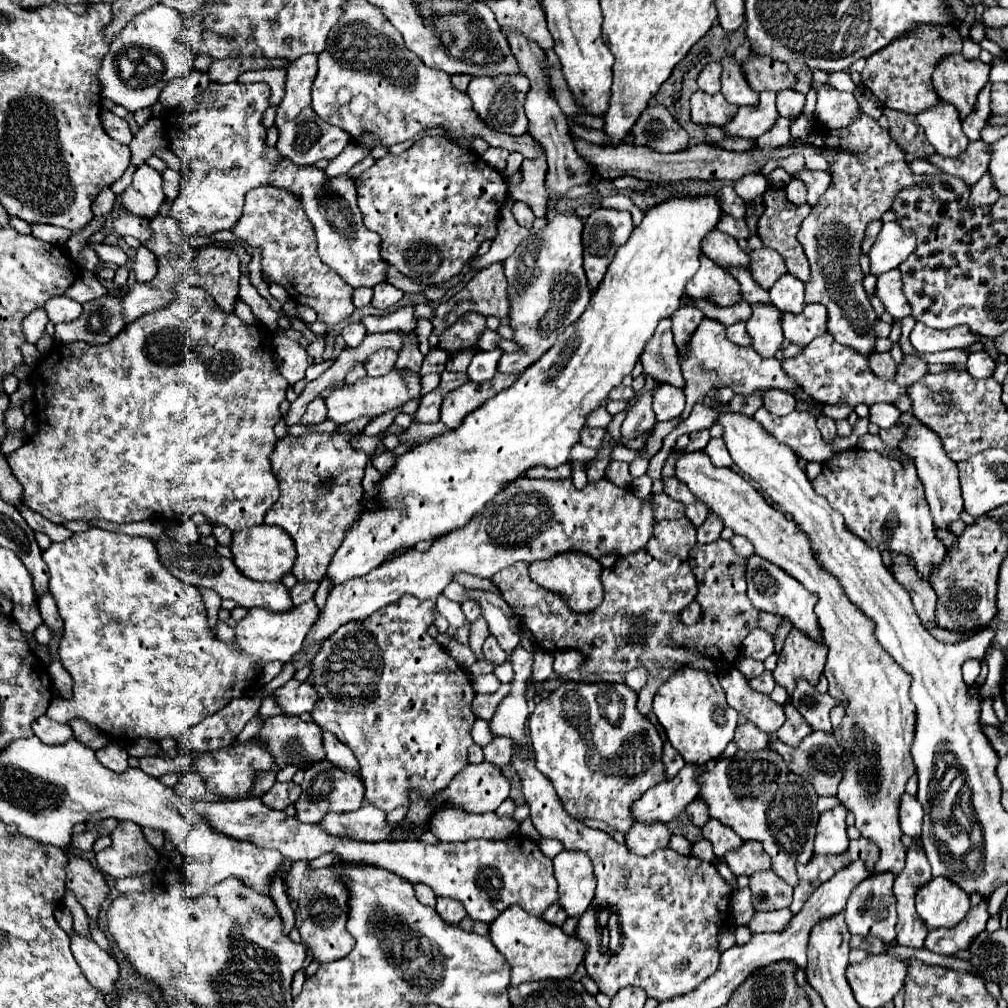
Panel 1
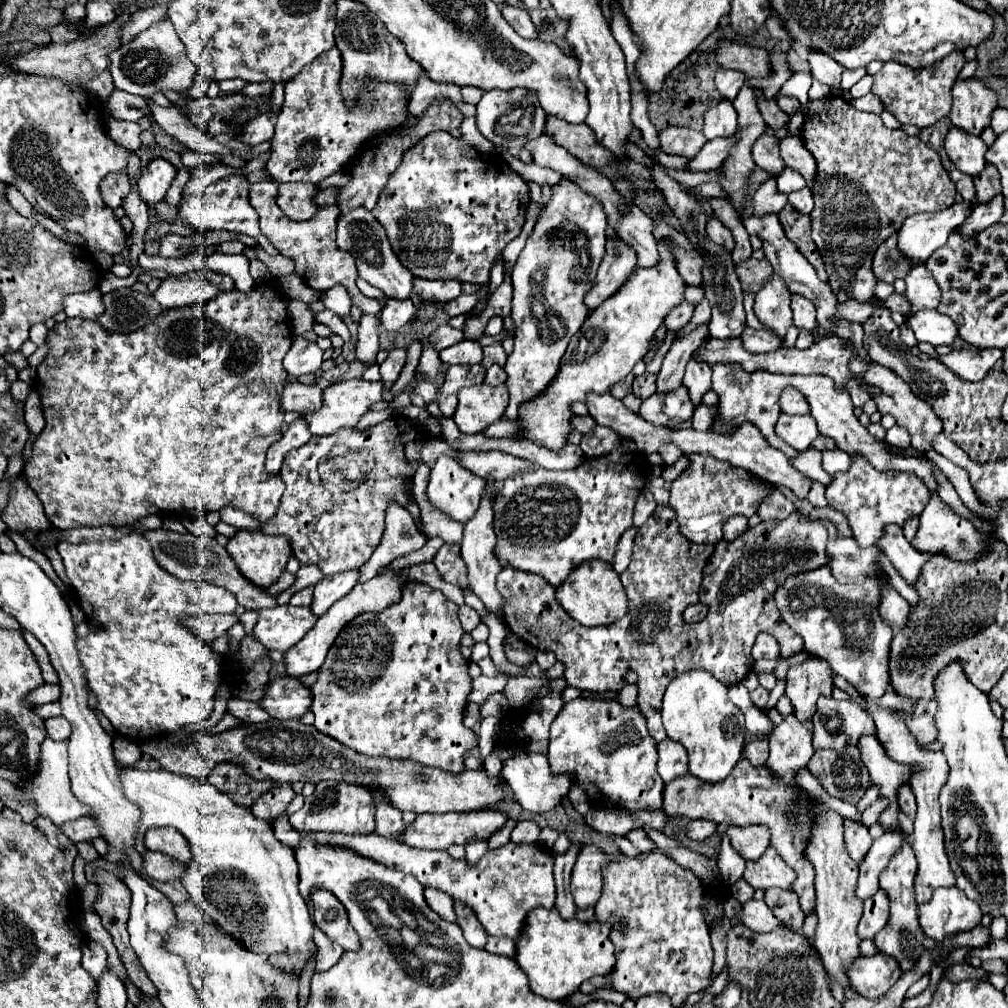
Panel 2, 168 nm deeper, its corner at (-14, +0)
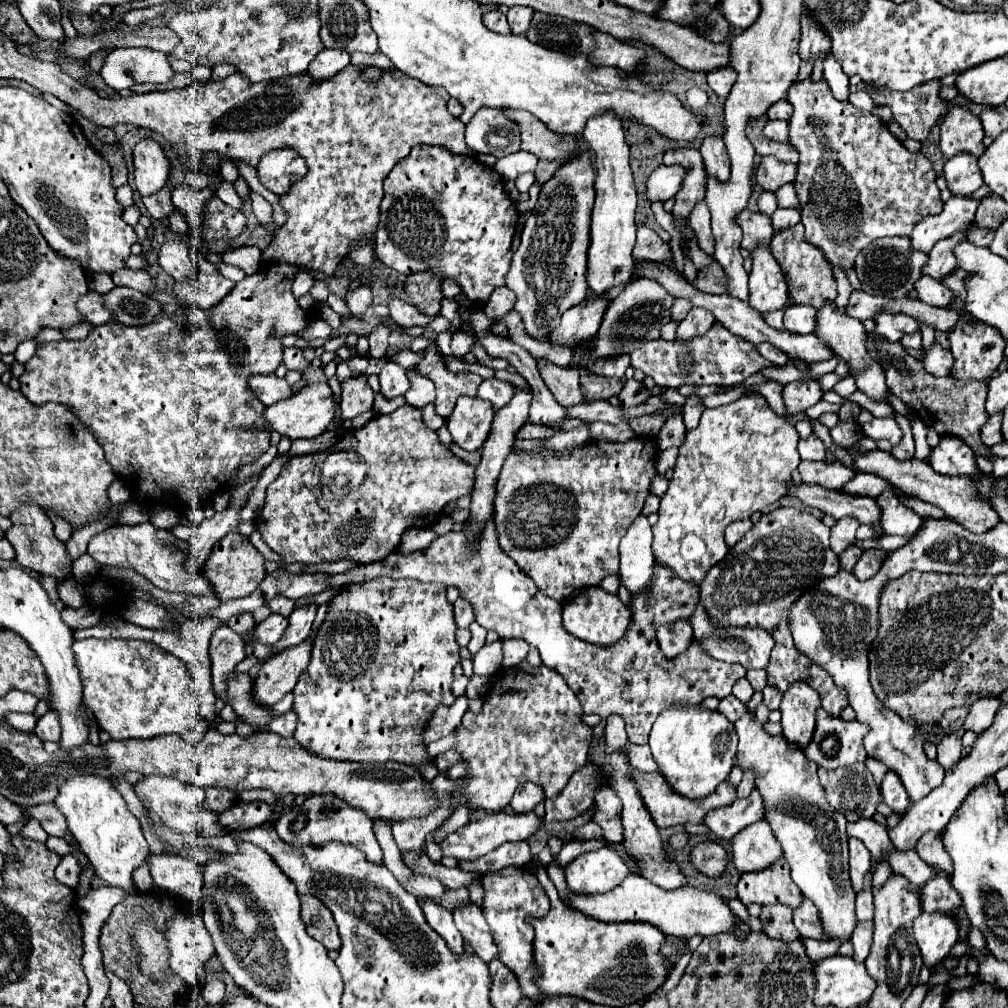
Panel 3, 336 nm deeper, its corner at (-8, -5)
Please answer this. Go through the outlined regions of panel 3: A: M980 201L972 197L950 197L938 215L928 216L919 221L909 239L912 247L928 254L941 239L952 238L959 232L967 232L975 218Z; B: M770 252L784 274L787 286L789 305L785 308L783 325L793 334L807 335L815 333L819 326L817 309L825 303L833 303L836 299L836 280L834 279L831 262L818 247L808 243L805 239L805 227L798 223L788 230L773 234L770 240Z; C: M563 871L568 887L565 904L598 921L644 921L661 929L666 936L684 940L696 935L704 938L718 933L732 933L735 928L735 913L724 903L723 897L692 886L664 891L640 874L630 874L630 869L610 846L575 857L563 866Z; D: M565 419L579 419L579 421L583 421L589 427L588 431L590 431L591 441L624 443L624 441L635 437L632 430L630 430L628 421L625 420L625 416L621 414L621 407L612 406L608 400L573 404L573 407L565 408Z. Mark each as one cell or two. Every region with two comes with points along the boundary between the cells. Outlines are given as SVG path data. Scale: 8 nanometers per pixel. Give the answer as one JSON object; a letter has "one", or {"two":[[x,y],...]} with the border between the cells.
{"A":"one","B":{"two":[[789,304],[809,304],[816,310]]},"C":{"two":[[631,874],[618,886],[603,893],[577,893],[568,890]]},"D":{"two":[[625,420],[618,423],[595,420],[587,425]]}}

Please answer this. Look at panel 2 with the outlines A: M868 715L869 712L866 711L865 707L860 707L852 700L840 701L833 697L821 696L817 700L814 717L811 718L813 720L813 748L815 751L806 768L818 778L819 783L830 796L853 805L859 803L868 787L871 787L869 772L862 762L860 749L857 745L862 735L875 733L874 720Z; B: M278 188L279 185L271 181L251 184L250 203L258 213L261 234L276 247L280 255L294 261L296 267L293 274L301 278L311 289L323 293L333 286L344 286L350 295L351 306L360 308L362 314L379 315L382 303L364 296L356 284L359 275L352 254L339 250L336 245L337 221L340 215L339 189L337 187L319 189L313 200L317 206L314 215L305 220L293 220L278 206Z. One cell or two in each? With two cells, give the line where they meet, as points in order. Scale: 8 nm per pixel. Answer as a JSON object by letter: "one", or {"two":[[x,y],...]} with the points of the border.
{"A":{"two":[[856,745],[848,744],[840,750],[831,748],[818,748],[815,750]]},"B":"one"}

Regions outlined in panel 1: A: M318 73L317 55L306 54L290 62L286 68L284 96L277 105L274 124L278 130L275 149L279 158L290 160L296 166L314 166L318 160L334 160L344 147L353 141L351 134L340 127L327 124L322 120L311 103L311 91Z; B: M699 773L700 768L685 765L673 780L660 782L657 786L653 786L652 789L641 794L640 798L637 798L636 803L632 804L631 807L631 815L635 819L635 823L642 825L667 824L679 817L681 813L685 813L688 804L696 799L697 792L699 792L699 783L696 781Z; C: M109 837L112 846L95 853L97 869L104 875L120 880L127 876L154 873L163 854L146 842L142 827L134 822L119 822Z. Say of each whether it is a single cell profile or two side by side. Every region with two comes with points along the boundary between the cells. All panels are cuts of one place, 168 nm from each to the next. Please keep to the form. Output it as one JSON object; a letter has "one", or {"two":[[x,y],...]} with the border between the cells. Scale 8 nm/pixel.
{"A":"one","B":"one","C":"one"}

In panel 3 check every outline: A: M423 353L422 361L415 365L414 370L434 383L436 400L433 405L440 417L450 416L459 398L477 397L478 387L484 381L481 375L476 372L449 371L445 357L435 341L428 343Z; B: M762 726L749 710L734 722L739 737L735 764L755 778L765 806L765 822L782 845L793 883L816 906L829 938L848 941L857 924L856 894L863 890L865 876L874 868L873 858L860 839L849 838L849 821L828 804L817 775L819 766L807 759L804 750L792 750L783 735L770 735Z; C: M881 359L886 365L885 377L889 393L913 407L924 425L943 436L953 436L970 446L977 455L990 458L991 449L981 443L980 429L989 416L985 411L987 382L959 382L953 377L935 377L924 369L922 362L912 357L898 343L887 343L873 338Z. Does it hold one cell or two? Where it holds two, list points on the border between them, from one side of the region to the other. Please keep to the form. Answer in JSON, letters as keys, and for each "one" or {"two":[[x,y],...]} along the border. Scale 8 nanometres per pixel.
{"A":"one","B":{"two":[[849,838],[848,873],[851,888],[855,894]]},"C":"one"}

